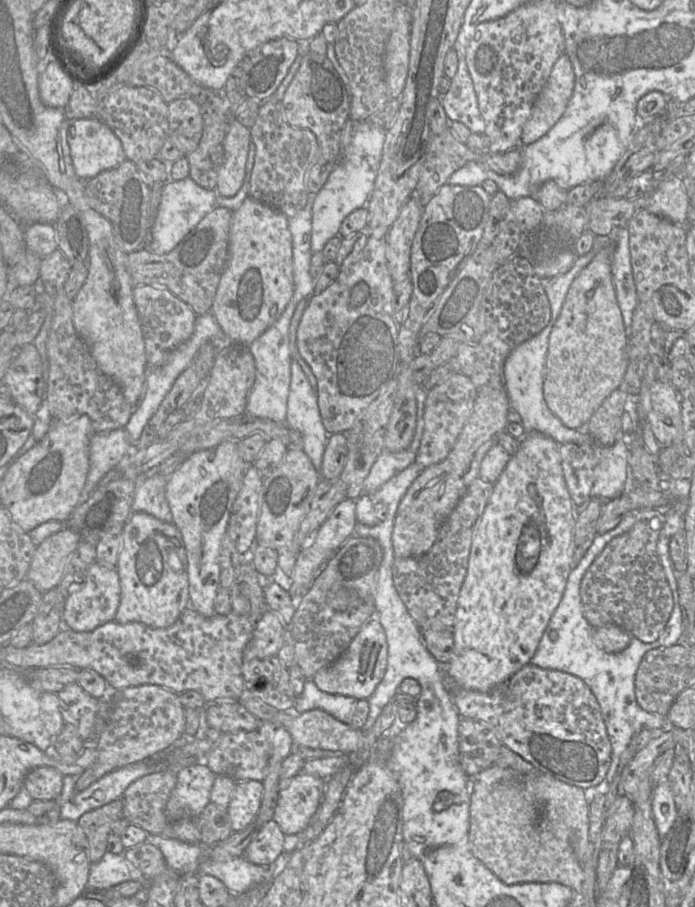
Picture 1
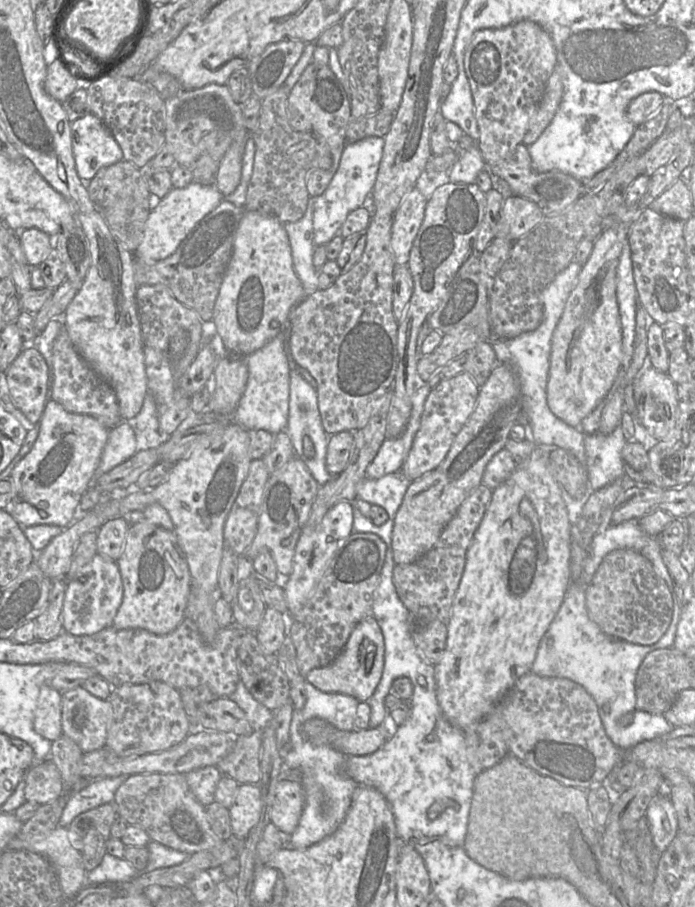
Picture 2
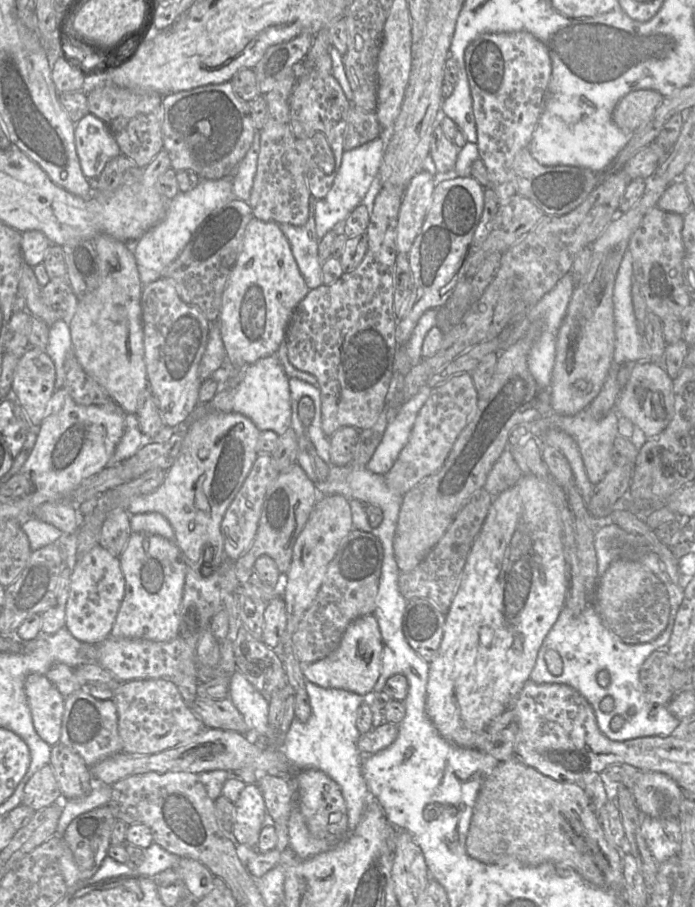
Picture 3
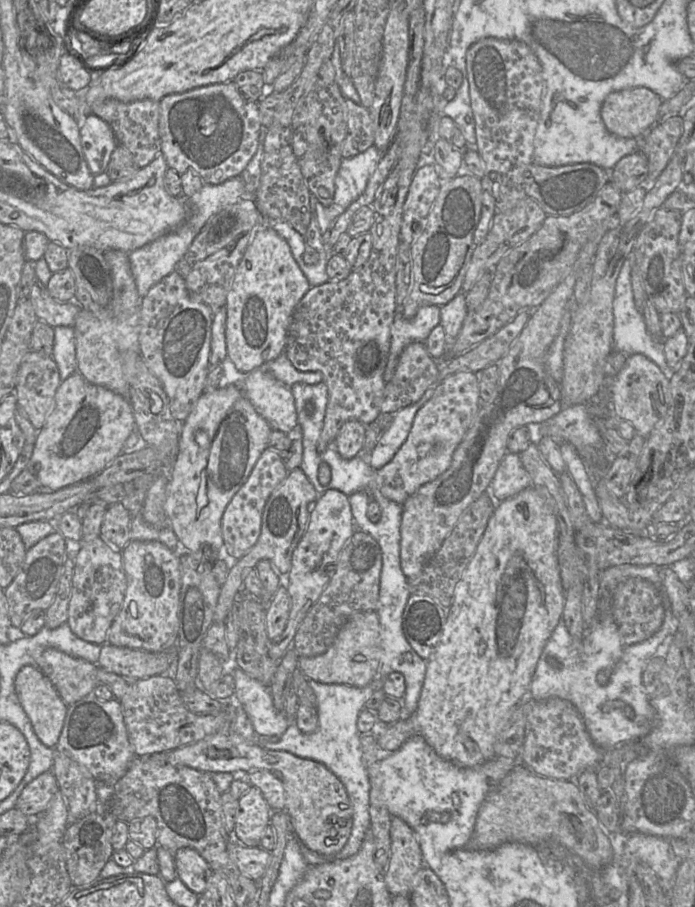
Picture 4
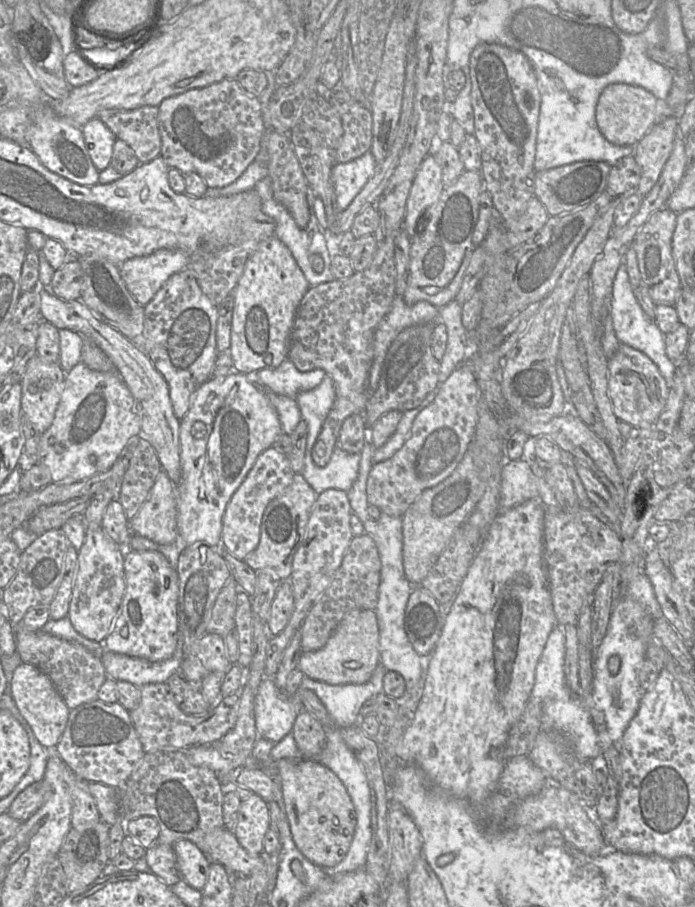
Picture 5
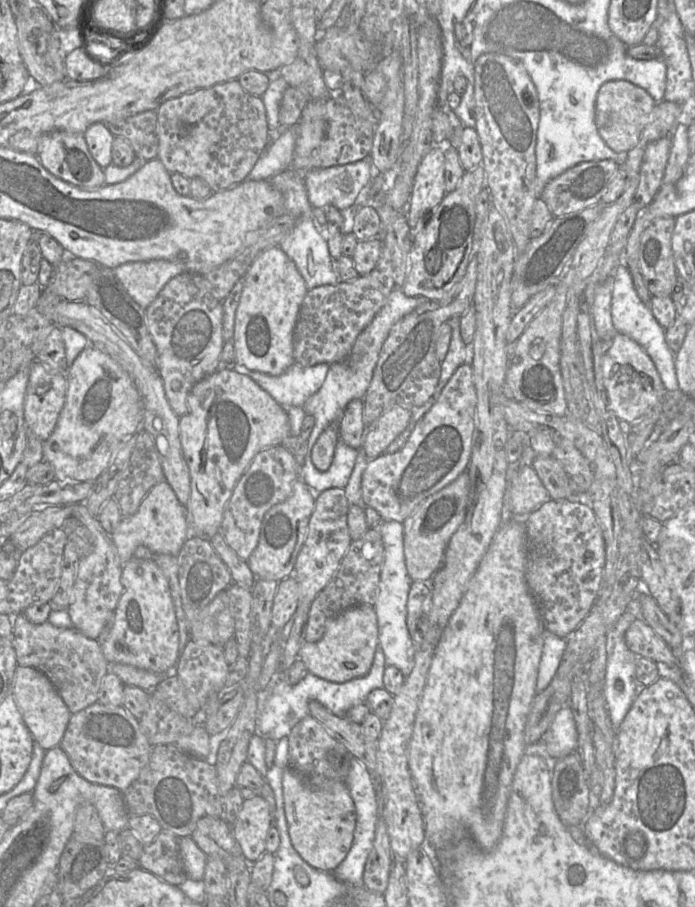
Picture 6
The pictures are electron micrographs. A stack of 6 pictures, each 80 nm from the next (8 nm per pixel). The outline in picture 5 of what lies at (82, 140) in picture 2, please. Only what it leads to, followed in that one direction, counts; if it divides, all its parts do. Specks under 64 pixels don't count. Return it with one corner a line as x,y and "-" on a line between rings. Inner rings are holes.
98,117
89,120
81,129
93,164
99,171
106,169
111,163
116,136

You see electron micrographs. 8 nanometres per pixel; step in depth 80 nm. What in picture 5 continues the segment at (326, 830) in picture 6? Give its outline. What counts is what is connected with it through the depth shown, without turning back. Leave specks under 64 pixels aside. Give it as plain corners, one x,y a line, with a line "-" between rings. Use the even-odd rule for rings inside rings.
316,759
276,761
286,817
299,851
314,865
333,867
346,856
353,839
356,815
352,800
338,776

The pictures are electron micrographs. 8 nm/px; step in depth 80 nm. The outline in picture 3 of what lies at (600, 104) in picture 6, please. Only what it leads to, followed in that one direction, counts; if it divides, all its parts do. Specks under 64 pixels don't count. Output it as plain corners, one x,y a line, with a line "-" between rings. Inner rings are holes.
652,89
635,90
616,104
612,119
624,132
634,133
653,116
664,97

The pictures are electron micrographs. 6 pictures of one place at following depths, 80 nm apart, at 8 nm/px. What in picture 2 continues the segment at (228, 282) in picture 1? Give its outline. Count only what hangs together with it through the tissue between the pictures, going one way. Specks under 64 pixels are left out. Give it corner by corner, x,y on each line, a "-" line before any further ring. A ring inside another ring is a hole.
244,210
213,311
211,329
217,337
218,345
244,357
252,354
284,329
291,311
304,297
305,291
293,267
290,241
284,223
258,211

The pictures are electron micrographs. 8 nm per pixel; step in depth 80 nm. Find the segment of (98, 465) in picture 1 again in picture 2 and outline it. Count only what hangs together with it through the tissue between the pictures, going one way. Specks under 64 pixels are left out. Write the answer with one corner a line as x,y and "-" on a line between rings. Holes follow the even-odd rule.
122,420
117,426
109,430
107,443
103,449
99,466
92,477
91,484
103,474
131,458
136,452
135,431
128,423
128,420

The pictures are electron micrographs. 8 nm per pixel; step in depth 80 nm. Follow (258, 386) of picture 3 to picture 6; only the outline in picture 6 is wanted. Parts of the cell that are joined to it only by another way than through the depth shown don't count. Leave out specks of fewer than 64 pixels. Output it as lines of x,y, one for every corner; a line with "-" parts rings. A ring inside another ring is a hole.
237,363
234,370
240,374
249,376
256,384
265,390
276,402
287,411
290,424
290,436
298,437
303,424
302,418
306,416
303,409
304,403
316,393
323,385
330,365
320,363
313,366
302,366
294,363
288,370
279,376
272,376
258,371
251,371

